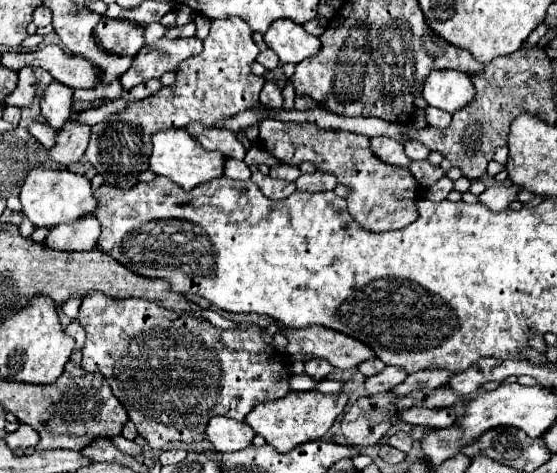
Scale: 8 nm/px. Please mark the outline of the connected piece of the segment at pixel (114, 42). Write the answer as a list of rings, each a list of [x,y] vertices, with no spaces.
[[[103,17],[97,23],[97,41],[111,53],[133,57],[145,45],[145,25],[129,19]]]

